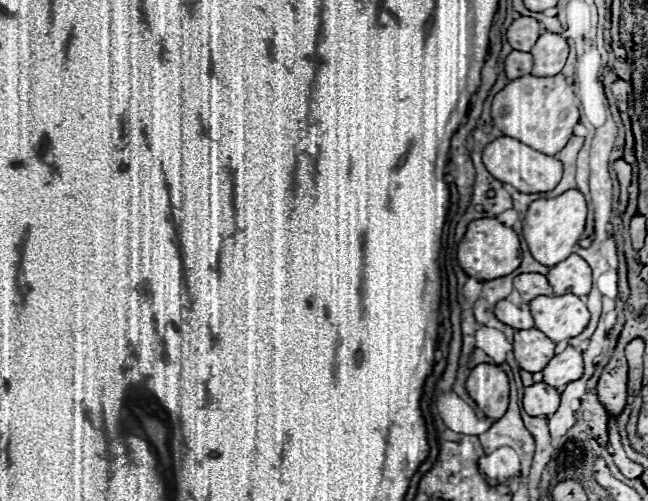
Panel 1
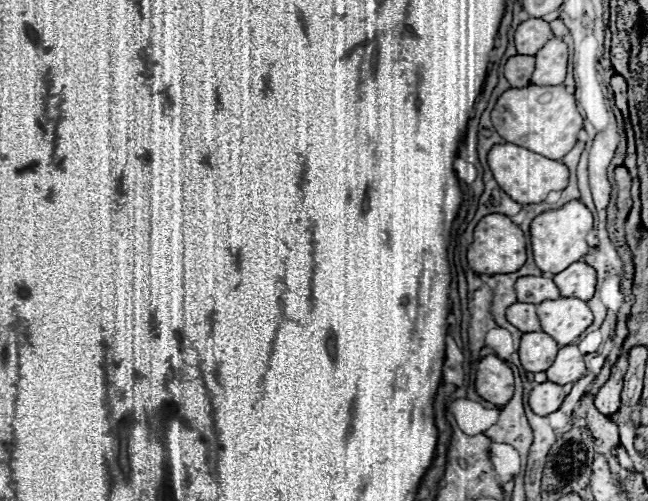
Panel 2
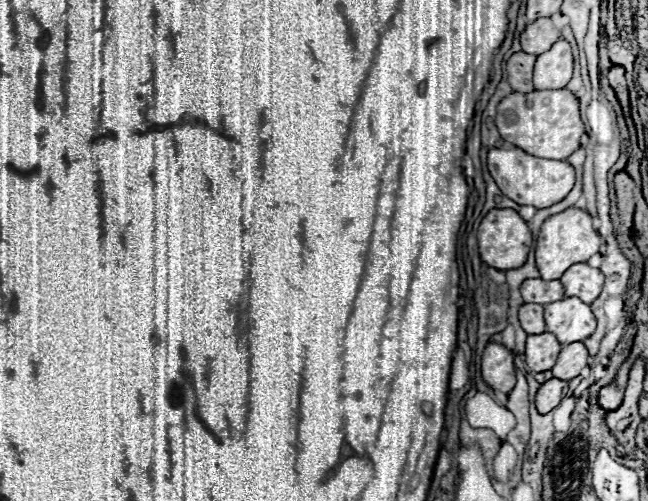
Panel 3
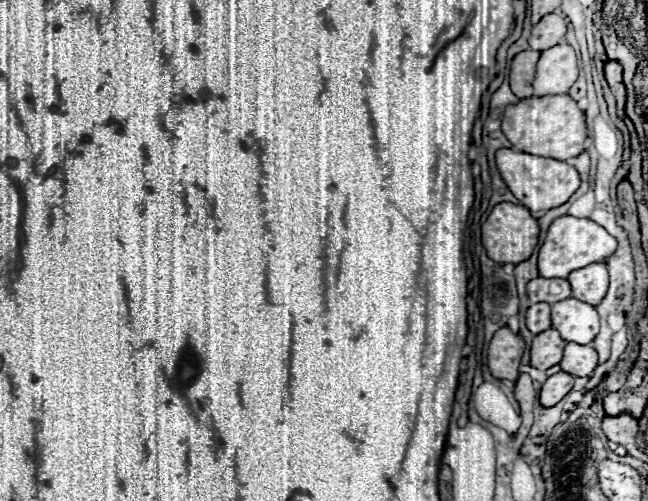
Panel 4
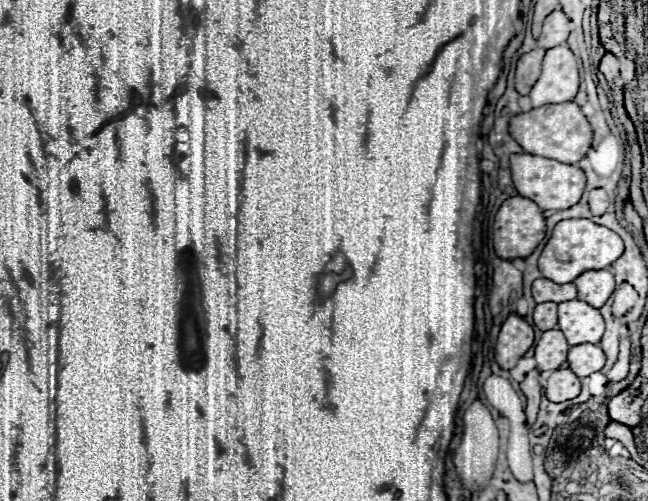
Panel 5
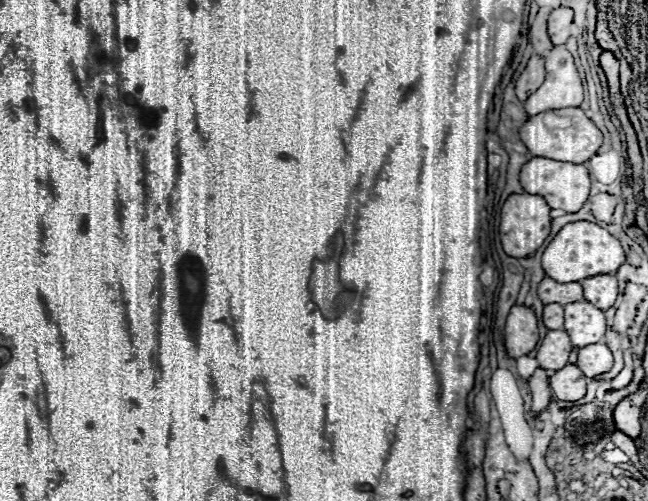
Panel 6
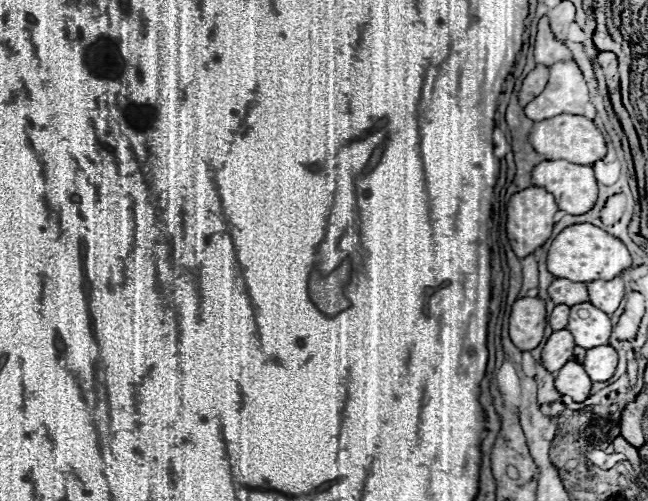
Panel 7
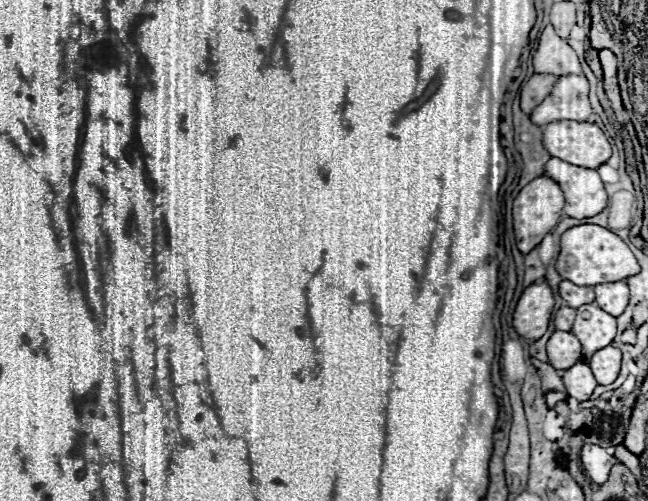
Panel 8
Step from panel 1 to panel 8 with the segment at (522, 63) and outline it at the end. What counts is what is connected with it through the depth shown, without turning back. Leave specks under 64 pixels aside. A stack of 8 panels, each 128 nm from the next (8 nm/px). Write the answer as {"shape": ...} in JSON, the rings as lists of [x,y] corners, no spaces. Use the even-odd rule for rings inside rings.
{"shape":[[[534,74],[530,78],[530,82],[522,88],[522,94],[520,94],[520,108],[524,114],[532,114],[532,110],[546,98],[550,96],[550,92],[554,90],[554,84],[556,84],[556,76],[540,76],[540,74]]]}

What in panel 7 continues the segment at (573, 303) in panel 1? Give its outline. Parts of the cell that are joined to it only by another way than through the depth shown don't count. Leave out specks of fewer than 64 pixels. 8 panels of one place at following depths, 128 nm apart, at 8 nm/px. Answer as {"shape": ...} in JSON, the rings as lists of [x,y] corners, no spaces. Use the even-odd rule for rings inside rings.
{"shape":[[[582,302],[572,306],[566,330],[572,332],[578,346],[590,350],[608,344],[612,334],[612,322],[608,314],[600,312],[590,302]]]}

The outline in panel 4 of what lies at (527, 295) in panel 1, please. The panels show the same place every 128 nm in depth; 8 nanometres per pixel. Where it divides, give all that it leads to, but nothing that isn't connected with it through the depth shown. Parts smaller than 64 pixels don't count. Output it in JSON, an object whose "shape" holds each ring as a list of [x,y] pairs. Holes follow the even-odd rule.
{"shape":[[[534,278],[528,282],[528,298],[532,304],[544,300],[550,304],[556,304],[560,300],[570,298],[572,288],[568,280],[556,280],[556,278]]]}

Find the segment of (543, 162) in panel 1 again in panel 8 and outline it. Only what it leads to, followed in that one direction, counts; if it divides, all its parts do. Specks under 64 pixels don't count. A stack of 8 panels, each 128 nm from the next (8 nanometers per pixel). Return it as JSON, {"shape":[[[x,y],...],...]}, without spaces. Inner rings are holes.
{"shape":[[[552,158],[546,164],[546,176],[560,184],[566,198],[564,214],[570,218],[592,218],[608,206],[608,194],[596,170]]]}

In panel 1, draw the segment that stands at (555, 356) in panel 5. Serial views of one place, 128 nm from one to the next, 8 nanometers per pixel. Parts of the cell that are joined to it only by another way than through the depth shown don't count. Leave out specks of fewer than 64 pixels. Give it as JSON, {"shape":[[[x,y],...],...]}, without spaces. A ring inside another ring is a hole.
{"shape":[[[518,330],[514,334],[514,356],[520,368],[528,372],[542,372],[554,356],[556,344],[540,330]]]}

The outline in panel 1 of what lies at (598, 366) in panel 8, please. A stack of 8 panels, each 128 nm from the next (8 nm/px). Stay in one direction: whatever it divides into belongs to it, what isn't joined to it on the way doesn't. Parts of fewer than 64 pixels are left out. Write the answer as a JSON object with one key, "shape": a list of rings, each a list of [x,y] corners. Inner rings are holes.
{"shape":[[[568,346],[564,352],[556,354],[542,370],[544,382],[552,384],[554,388],[564,388],[566,384],[578,380],[582,372],[584,372],[582,354],[574,346]]]}

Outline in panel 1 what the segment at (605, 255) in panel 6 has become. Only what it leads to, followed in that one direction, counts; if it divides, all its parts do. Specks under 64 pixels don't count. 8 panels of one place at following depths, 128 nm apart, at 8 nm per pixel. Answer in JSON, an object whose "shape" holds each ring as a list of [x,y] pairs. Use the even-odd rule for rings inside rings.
{"shape":[[[568,190],[550,200],[532,202],[524,218],[524,238],[528,242],[532,256],[548,268],[566,260],[570,254],[574,254],[580,242],[580,236],[586,226],[586,216],[588,216],[586,200],[578,190]]]}

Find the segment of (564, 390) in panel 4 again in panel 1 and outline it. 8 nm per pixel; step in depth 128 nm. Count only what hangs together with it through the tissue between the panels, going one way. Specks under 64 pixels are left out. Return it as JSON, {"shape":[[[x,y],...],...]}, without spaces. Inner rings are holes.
{"shape":[[[540,382],[524,390],[524,410],[532,416],[554,414],[560,404],[560,394],[556,388]]]}

